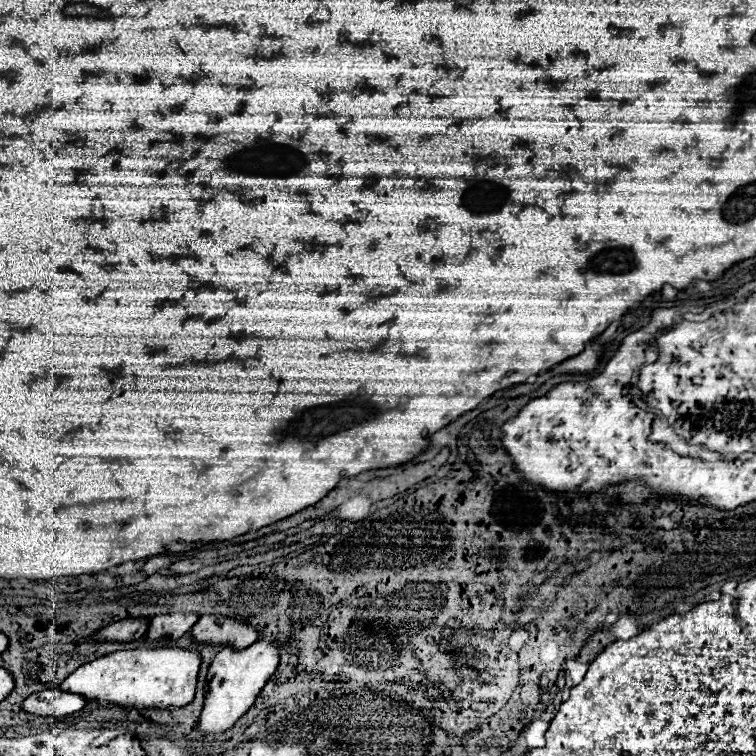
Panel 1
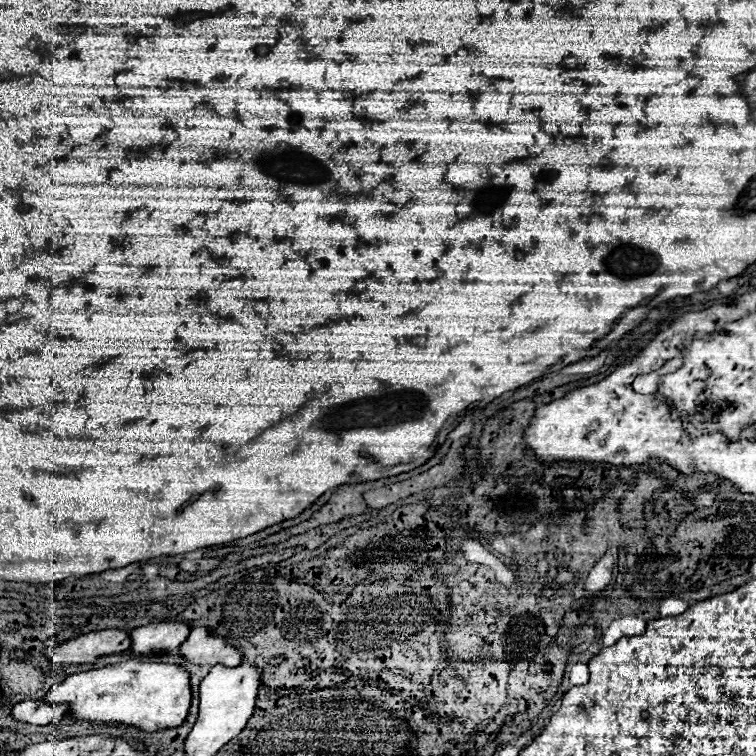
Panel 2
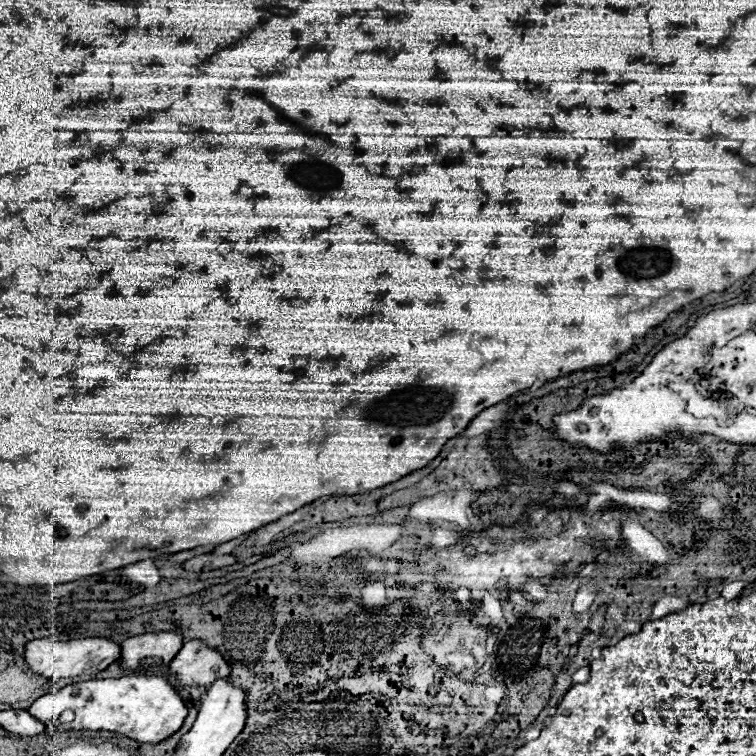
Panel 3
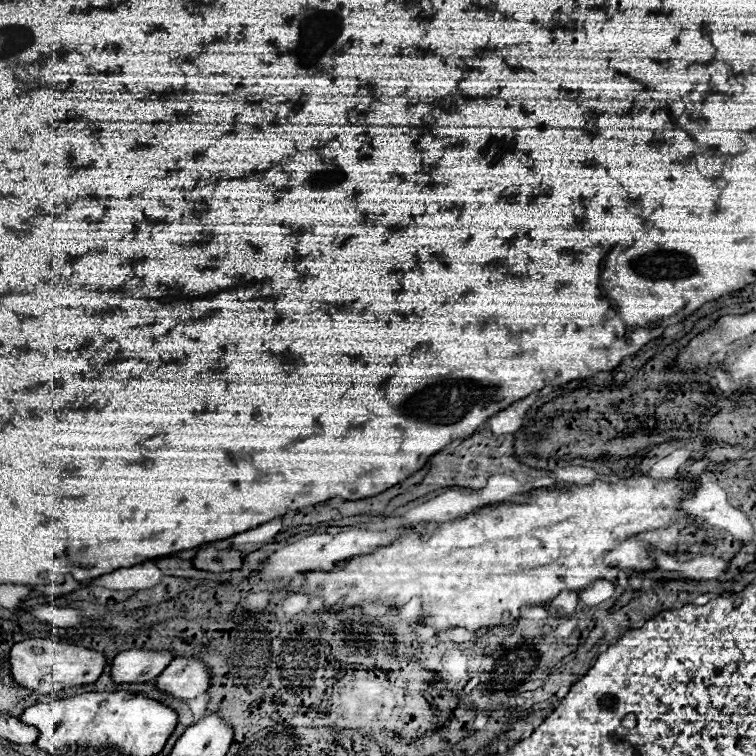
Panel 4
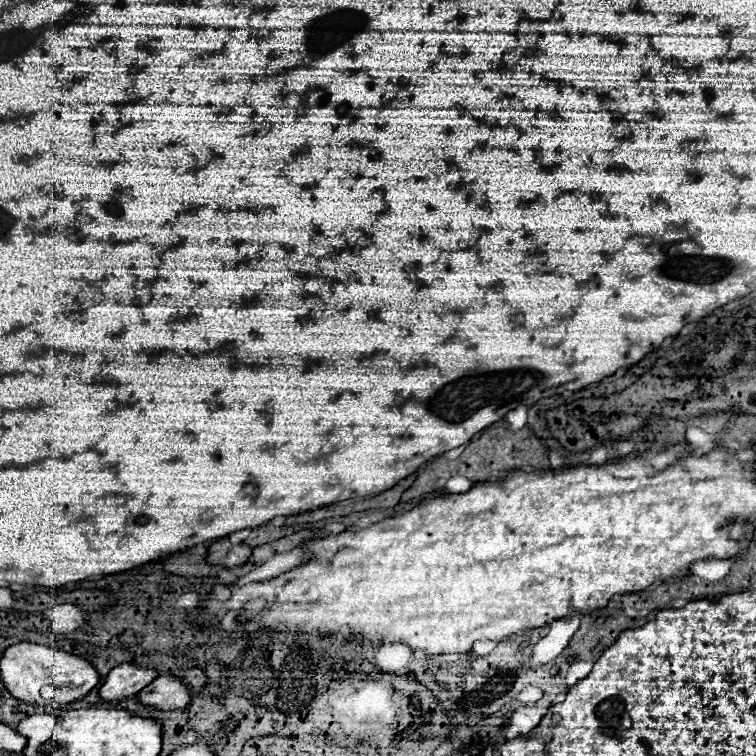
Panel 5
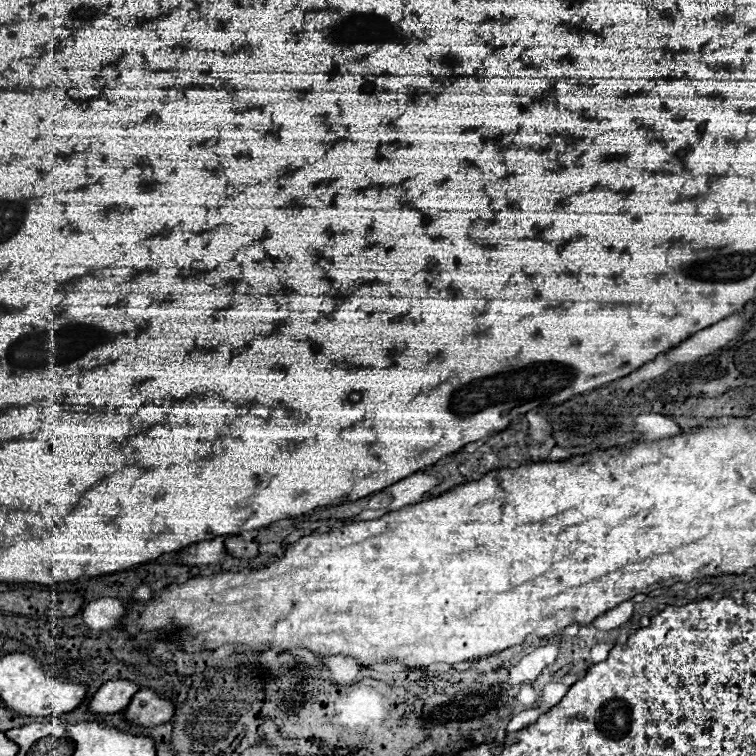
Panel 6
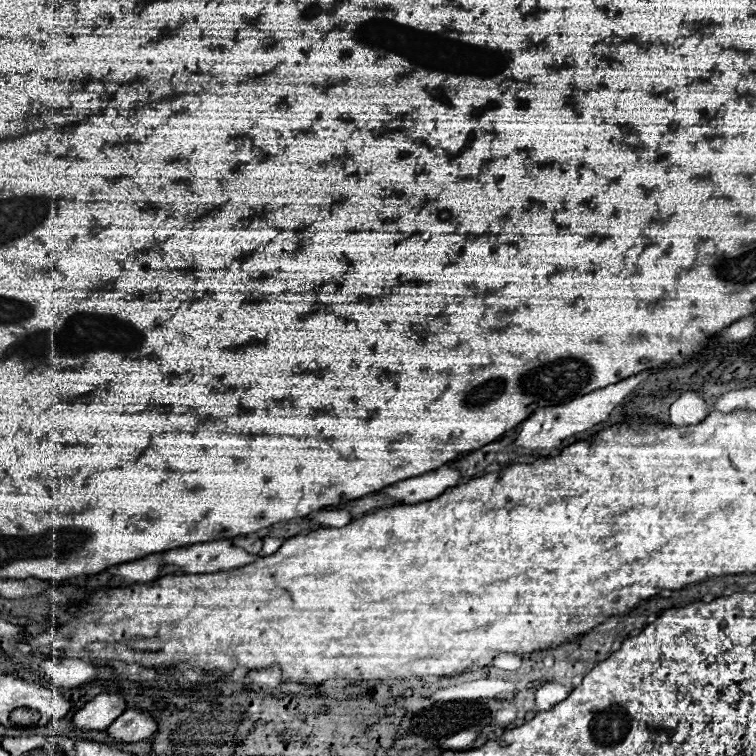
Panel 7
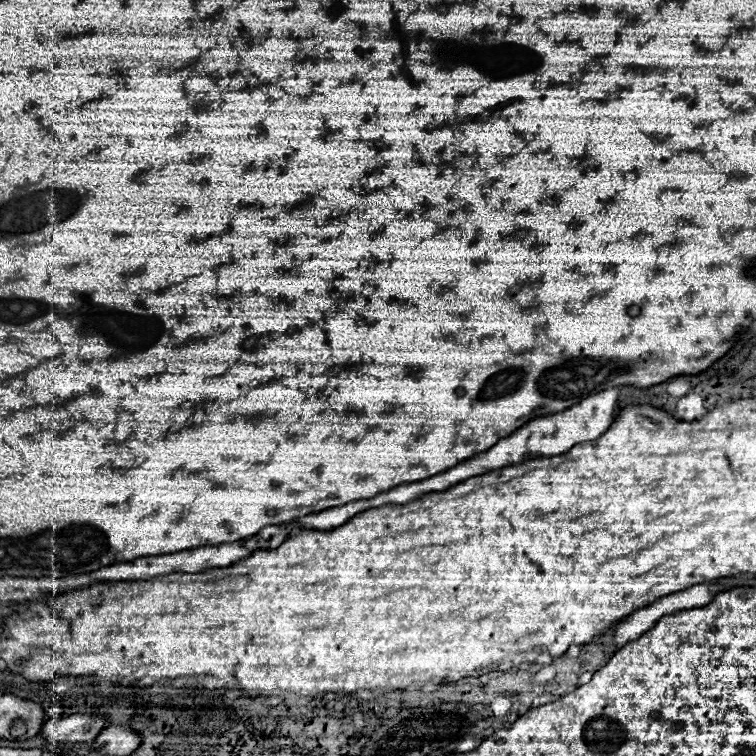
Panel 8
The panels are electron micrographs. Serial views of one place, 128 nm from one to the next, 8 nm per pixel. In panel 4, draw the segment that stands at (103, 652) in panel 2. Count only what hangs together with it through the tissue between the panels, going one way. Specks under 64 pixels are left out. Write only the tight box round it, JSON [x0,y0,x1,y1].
[10,638,106,694]

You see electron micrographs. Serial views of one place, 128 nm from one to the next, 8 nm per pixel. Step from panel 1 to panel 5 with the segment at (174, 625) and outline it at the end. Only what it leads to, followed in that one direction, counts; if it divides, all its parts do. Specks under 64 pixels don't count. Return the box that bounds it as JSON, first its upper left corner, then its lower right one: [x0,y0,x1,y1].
[100,662,156,702]

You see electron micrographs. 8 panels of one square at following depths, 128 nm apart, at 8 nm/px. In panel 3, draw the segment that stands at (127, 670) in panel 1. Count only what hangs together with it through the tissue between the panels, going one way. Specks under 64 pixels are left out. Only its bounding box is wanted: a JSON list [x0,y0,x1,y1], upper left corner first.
[28,674,188,742]

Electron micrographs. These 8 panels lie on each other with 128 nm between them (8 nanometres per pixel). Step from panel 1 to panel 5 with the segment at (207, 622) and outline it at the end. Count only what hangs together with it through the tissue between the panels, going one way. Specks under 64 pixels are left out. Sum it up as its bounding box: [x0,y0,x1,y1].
[138,674,192,712]

